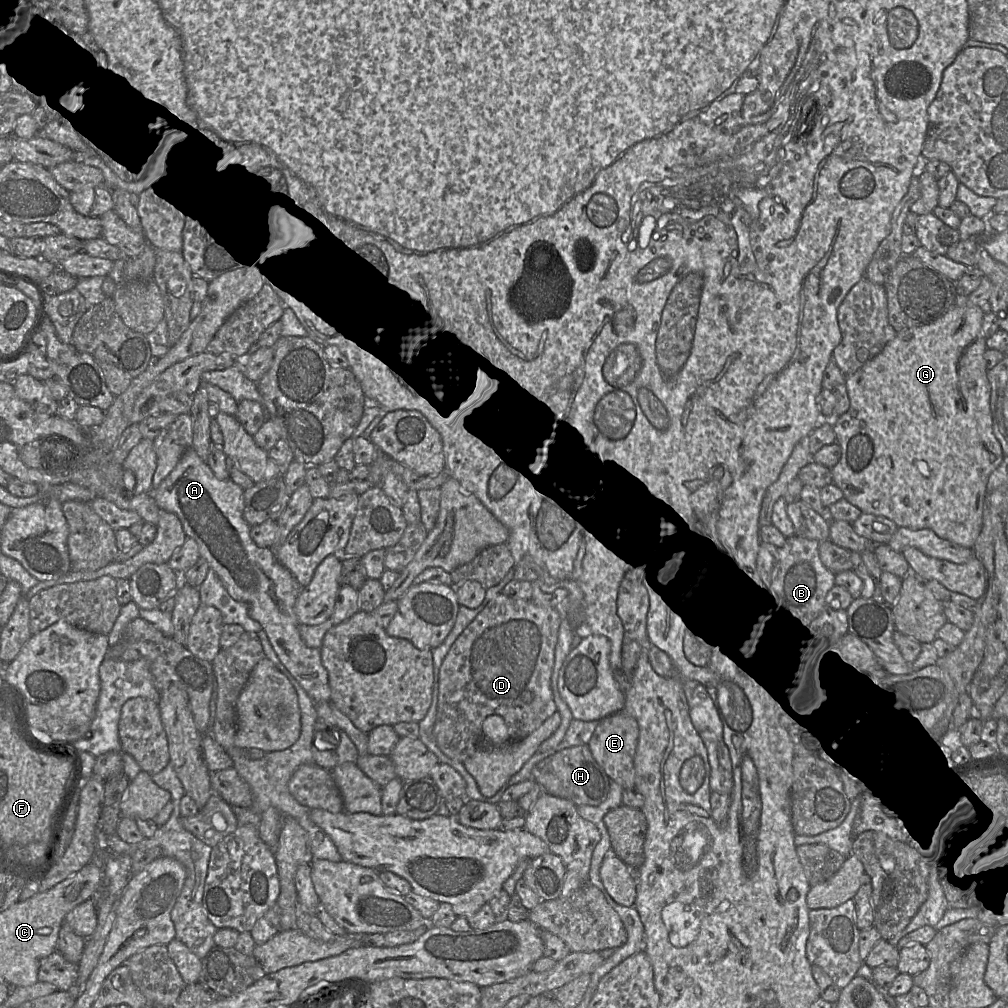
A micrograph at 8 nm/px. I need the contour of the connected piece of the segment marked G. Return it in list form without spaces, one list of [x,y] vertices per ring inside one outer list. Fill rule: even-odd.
[[[957,295],[954,305],[934,322],[897,332],[879,354],[856,372],[846,376],[849,409],[843,415],[831,420],[836,443],[841,448],[841,458],[831,468],[832,483],[841,489],[844,498],[849,503],[859,508],[864,514],[884,516],[892,520],[898,527],[911,530],[931,529],[940,538],[967,548],[973,548],[983,526],[984,501],[988,494],[989,476],[1004,458],[1001,444],[993,433],[990,408],[991,386],[984,360],[984,352],[987,347],[986,338],[982,332],[983,316],[981,307],[971,303],[968,296]]]

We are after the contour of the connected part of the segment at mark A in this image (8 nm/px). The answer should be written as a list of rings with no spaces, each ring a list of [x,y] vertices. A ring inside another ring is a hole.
[[[190,447],[184,452],[172,472],[157,488],[152,488],[149,494],[161,510],[171,512],[180,519],[186,536],[197,542],[200,557],[207,560],[229,595],[236,601],[247,604],[249,616],[261,624],[282,664],[314,703],[329,702],[331,689],[328,672],[322,664],[320,649],[308,647],[299,632],[300,623],[295,613],[295,603],[303,587],[279,562],[271,548],[258,547],[250,537],[251,526],[244,519],[244,489],[231,479],[216,478],[207,462],[204,462]]]

